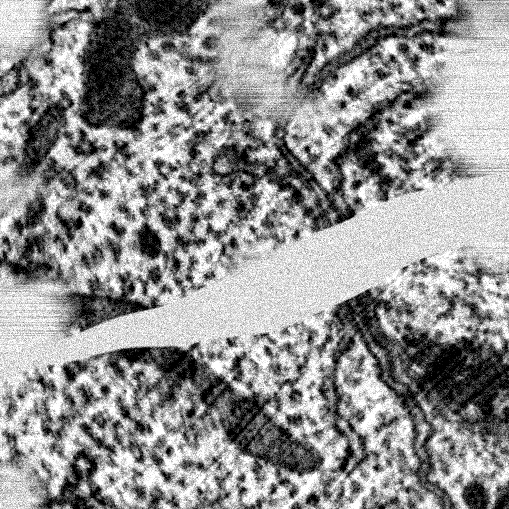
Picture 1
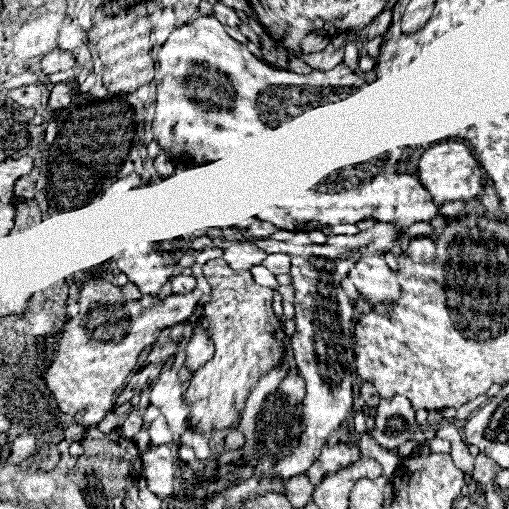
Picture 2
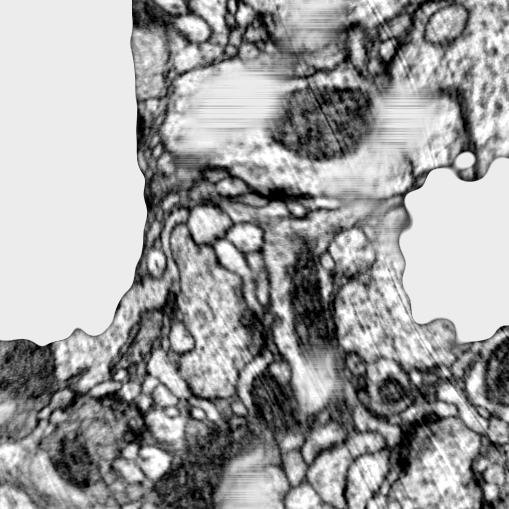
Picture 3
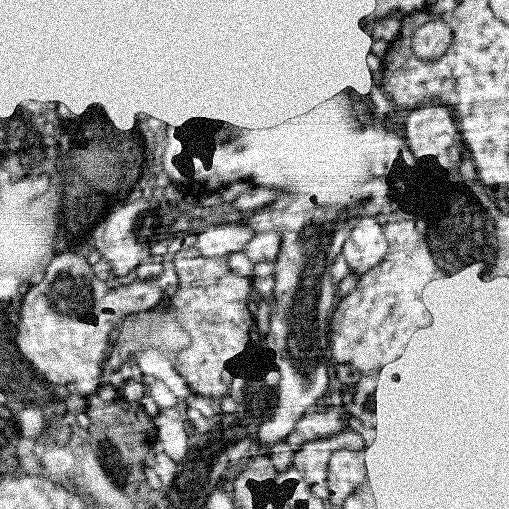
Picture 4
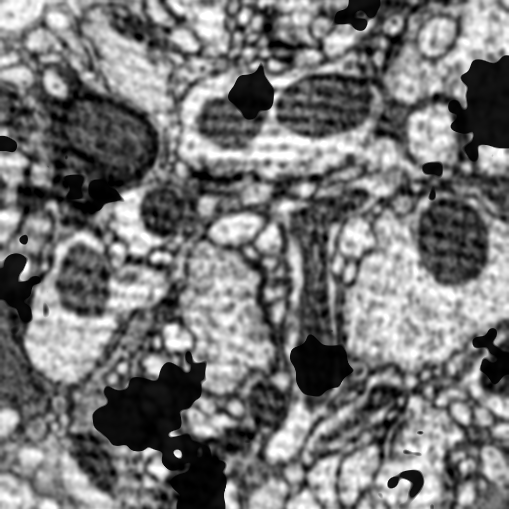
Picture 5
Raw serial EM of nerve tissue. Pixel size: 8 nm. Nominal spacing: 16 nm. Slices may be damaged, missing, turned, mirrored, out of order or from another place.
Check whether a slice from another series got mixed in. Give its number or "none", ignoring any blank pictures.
1

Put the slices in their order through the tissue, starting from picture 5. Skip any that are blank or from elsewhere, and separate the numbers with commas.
5, 4, 2, 3

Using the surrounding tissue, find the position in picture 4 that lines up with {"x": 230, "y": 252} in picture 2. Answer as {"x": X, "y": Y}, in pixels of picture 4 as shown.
{"x": 206, "y": 238}

